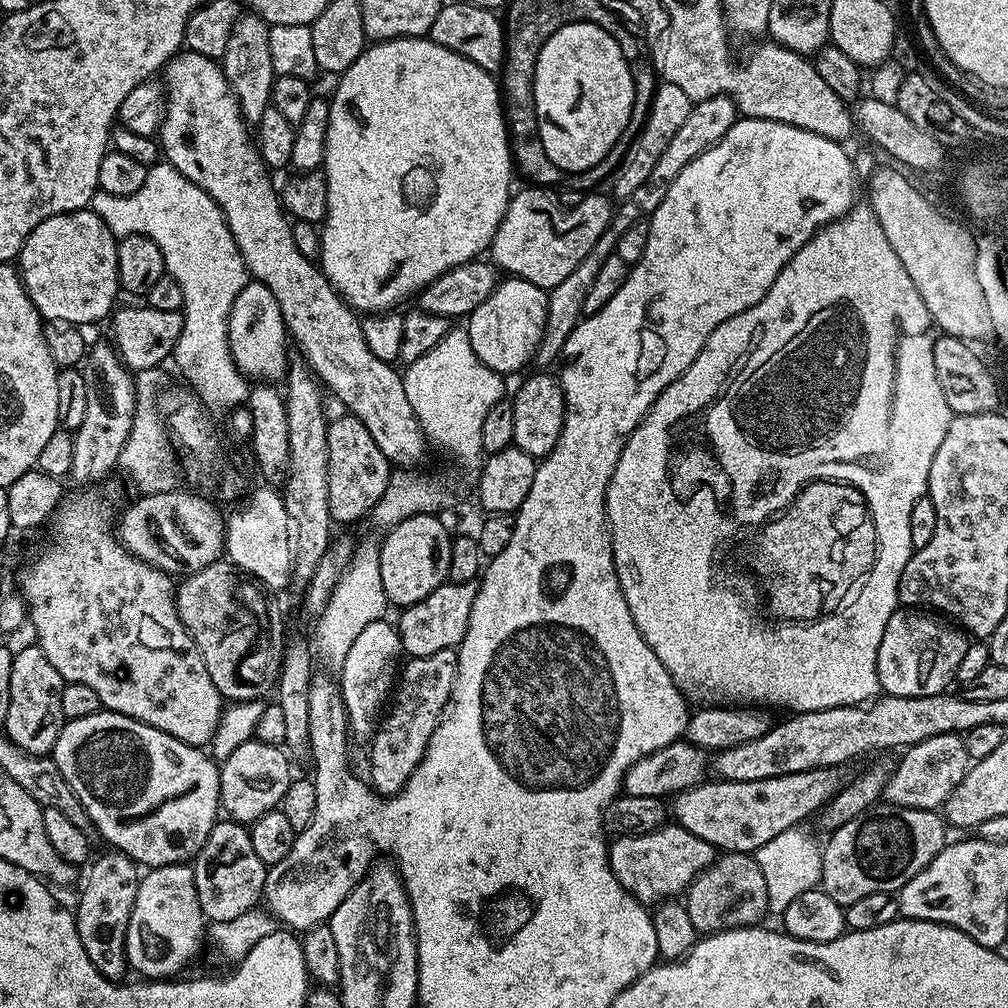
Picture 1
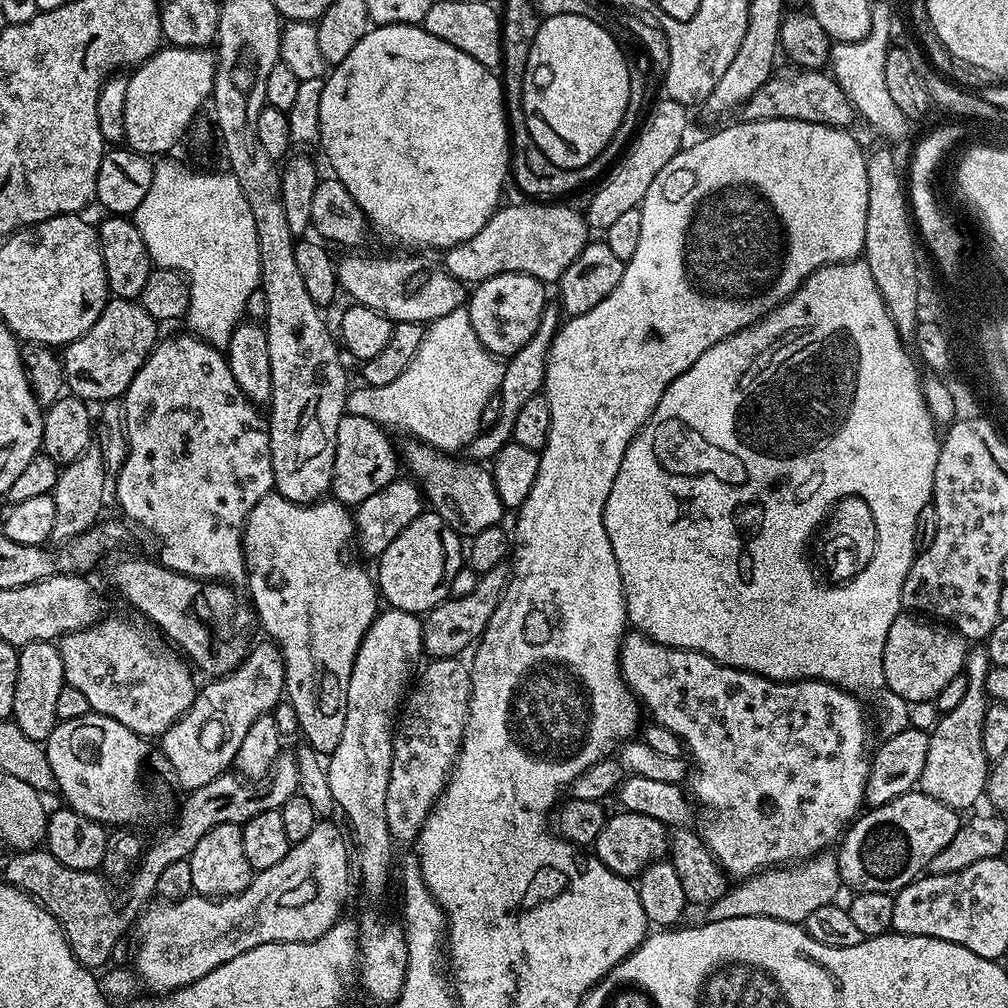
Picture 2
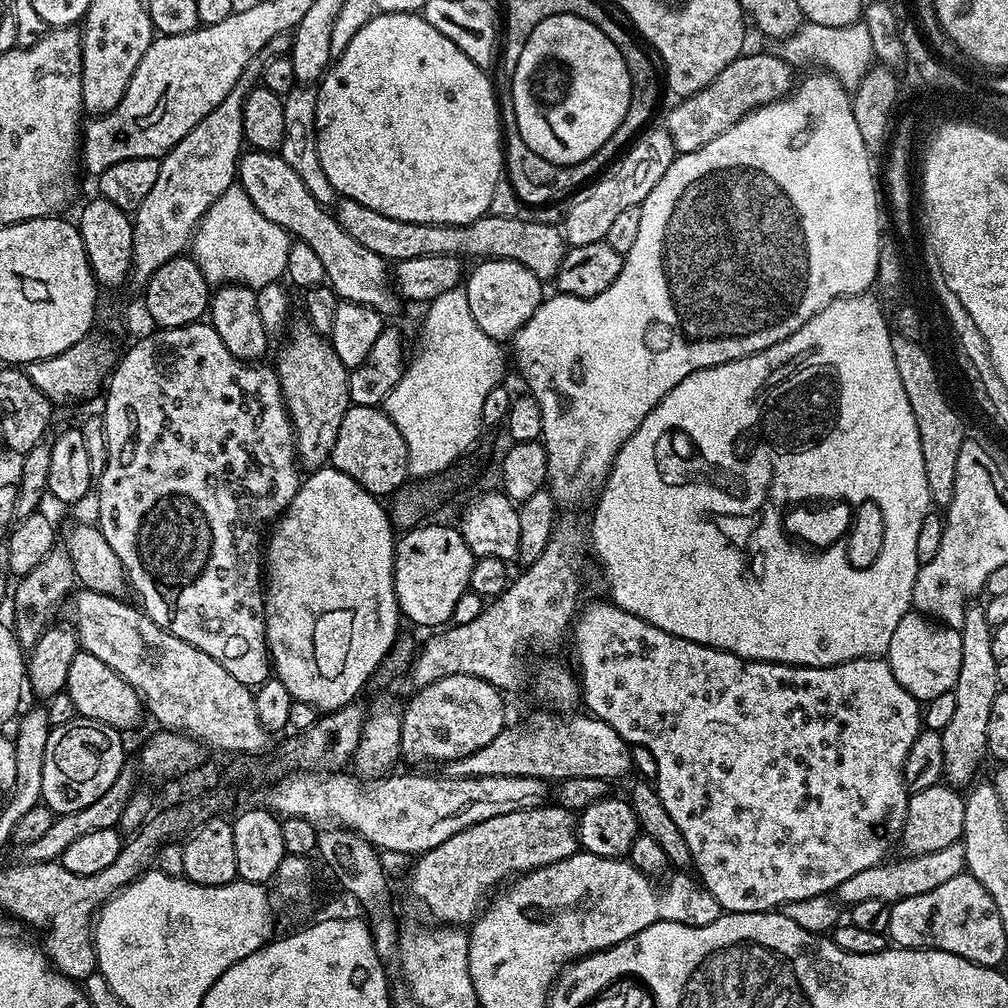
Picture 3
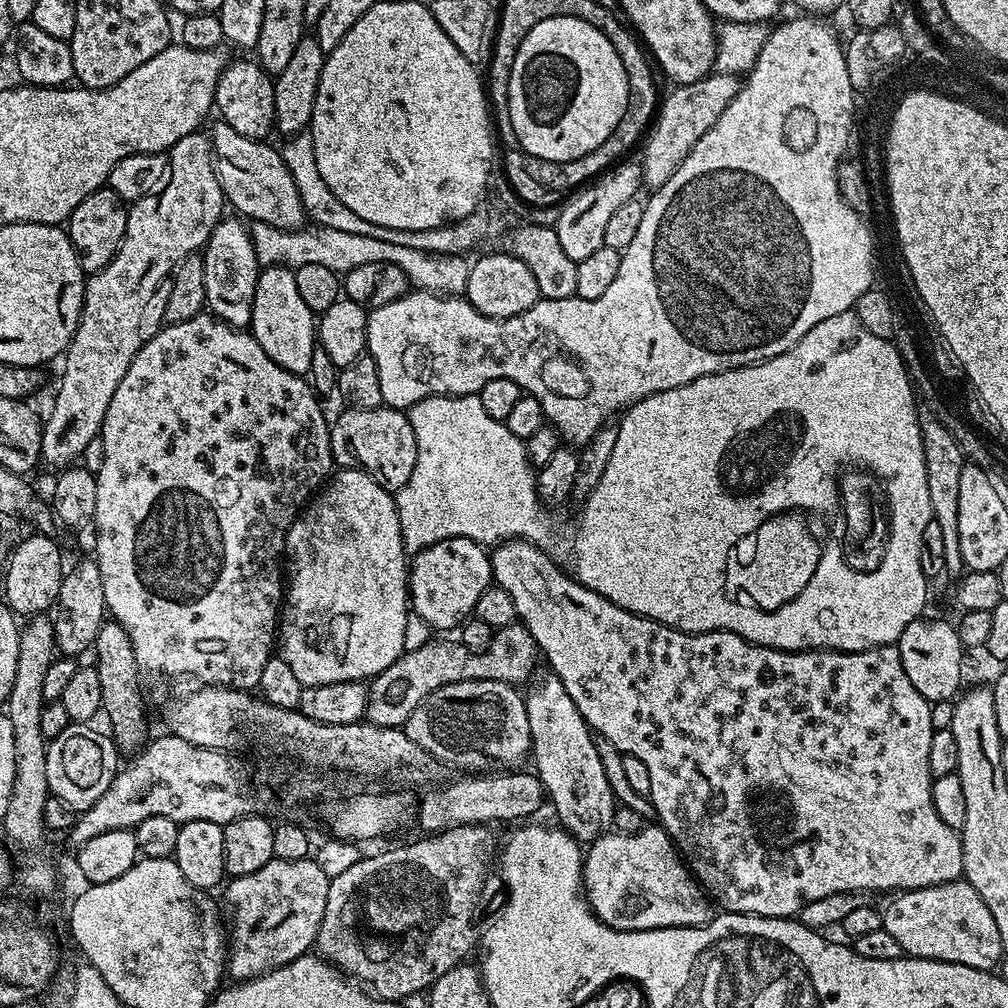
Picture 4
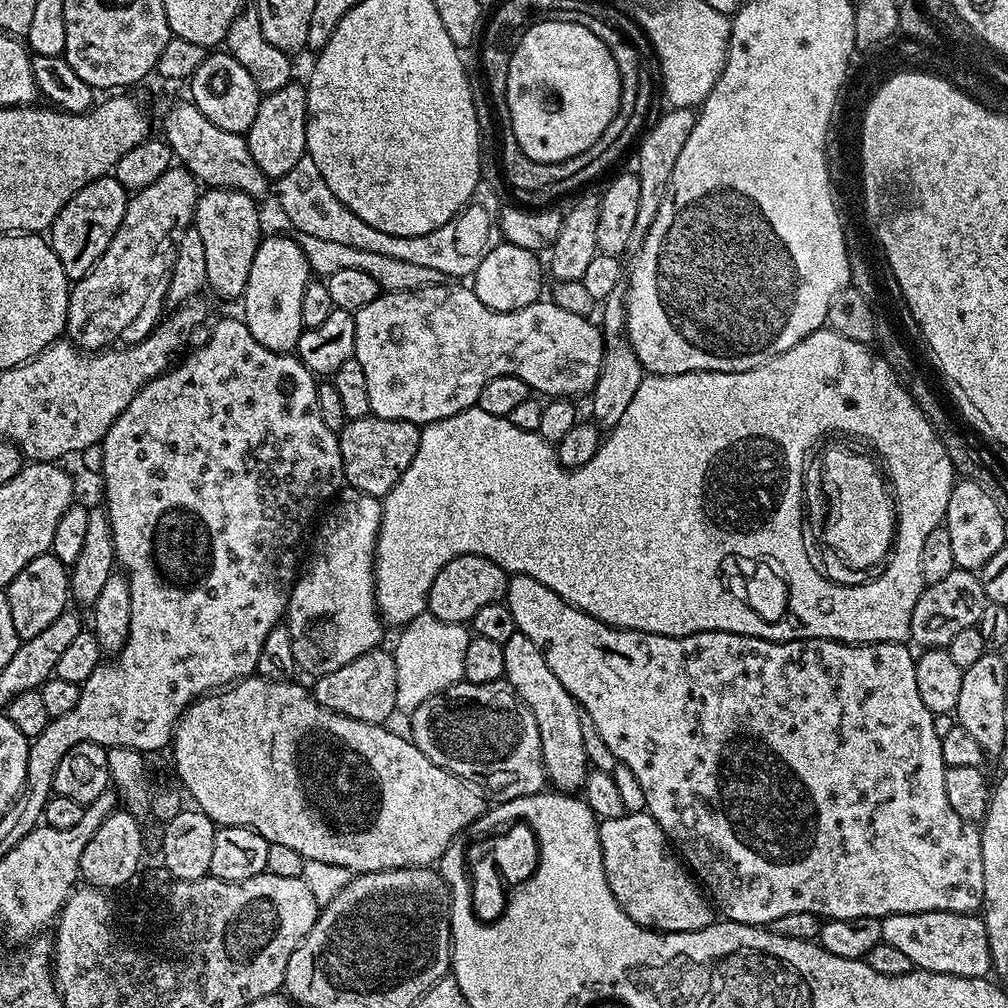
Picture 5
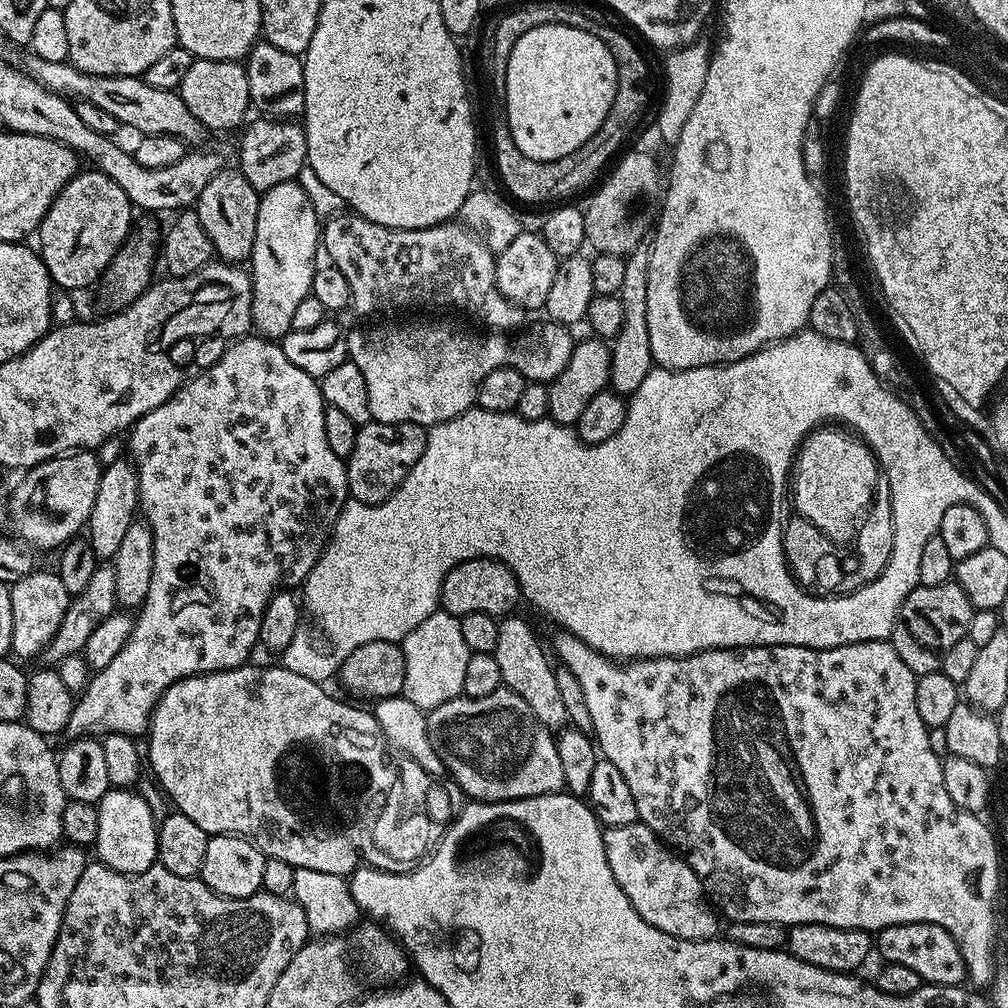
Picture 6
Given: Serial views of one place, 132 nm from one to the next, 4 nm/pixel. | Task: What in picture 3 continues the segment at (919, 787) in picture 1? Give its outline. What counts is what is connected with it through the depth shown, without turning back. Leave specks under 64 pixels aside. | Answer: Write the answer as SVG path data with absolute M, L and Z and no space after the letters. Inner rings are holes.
M969 602L966 606L966 618L959 628L962 638L962 666L958 670L958 682L954 689L958 706L950 718L950 726L946 726L940 733L944 776L952 786L971 785L977 779L976 771L979 770L980 763L986 760L986 726L990 723L990 706L1001 689L996 677L998 666L992 646L993 627L990 622L986 622L984 604Z

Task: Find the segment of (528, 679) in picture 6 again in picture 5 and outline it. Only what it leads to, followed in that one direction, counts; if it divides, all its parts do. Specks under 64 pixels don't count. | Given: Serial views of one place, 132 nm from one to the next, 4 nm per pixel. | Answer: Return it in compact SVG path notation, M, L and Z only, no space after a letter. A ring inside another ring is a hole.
M515 632L503 646L506 654L506 683L516 691L520 701L532 711L538 722L547 783L565 794L579 793L590 771L586 746L582 746L582 722L578 722L578 714L582 710L580 705L566 690L566 686L554 678L554 670L546 666L546 658L538 646L530 642L530 638Z

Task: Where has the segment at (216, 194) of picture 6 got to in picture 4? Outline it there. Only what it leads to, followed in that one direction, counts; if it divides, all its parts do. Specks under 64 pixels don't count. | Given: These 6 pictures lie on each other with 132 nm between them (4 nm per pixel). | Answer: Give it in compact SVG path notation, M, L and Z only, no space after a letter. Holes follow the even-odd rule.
M221 218L202 249L206 266L206 308L231 328L241 330L251 325L254 314L255 288L262 265L258 262L249 225L243 219Z

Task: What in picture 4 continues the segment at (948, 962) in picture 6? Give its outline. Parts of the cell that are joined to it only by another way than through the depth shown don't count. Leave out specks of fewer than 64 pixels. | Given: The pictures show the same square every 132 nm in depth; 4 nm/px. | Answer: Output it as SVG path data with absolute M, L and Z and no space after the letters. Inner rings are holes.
M963 878L938 886L912 888L889 900L892 901L882 908L883 928L902 946L904 956L954 962L987 972L995 969L995 964L1005 955L994 914L990 914L986 902L982 902L982 894Z

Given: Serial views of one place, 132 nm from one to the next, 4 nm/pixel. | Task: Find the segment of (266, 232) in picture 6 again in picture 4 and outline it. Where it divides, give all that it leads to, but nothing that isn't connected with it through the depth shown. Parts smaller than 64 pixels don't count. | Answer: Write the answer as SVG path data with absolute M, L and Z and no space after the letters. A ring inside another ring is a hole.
M267 265L261 269L255 288L250 331L266 354L284 370L296 375L309 375L313 350L318 342L316 318L299 296L296 276L291 269L284 265Z

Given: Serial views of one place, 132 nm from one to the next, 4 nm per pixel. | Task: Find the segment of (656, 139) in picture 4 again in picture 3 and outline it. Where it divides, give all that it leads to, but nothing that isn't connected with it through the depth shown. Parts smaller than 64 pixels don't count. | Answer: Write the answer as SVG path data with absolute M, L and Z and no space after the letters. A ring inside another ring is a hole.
M775 51L756 52L753 56L744 55L737 55L736 60L730 62L730 66L726 66L726 70L722 70L722 74L718 74L718 78L714 78L714 82L702 86L702 90L698 90L694 94L675 101L676 105L668 112L666 127L677 153L696 152L702 146L706 146L706 142L714 142L714 138L718 138L718 134L730 130L730 126L737 124L742 117L749 116L754 109L772 104L775 100L782 100L793 91L793 65L788 64L780 56L777 56Z

